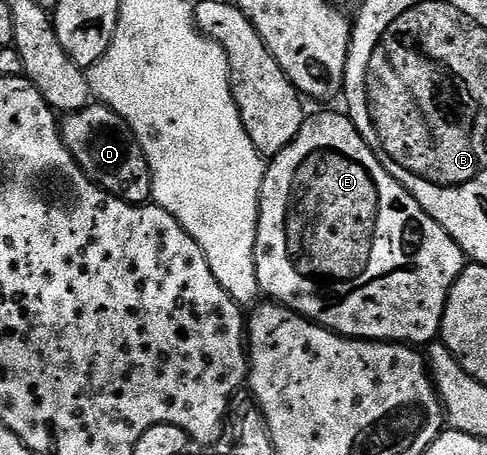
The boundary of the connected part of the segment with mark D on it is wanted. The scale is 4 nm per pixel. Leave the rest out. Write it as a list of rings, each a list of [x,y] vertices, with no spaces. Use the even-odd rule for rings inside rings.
[[[92,102],[86,108],[76,112],[68,112],[62,117],[61,131],[65,146],[71,149],[71,155],[79,163],[85,175],[89,177],[99,188],[103,188],[111,196],[121,198],[127,204],[145,204],[151,200],[151,171],[149,162],[141,150],[141,146],[135,140],[135,136],[121,117],[112,108],[106,108],[104,104]]]

